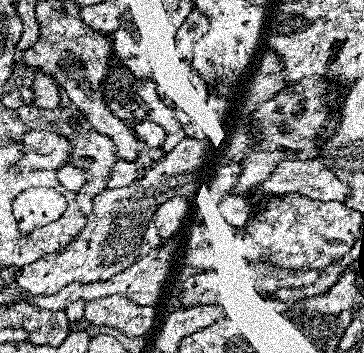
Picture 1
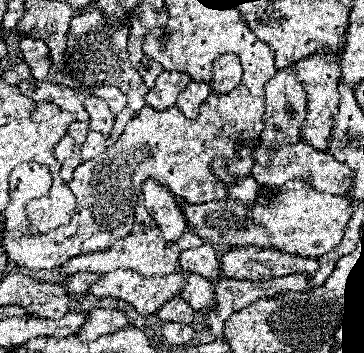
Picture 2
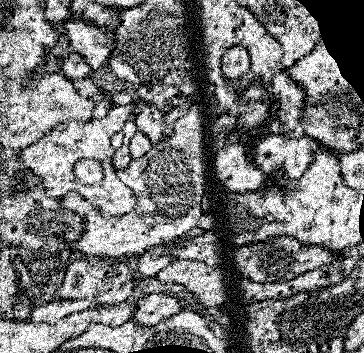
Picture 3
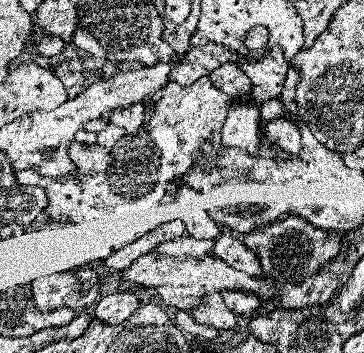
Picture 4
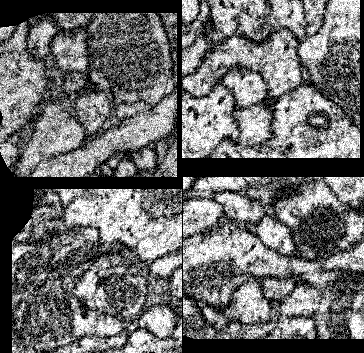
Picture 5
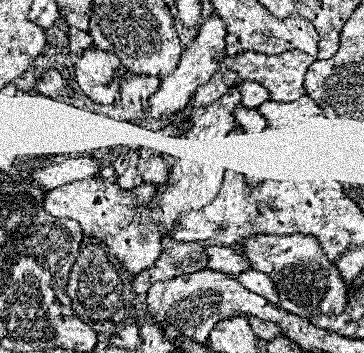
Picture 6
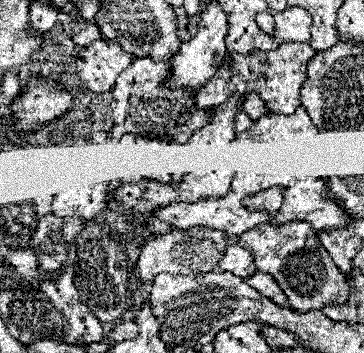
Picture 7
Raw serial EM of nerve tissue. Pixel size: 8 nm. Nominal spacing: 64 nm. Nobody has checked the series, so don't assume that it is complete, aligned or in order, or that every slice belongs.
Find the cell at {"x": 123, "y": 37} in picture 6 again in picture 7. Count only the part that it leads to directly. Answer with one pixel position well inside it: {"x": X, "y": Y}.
{"x": 133, "y": 13}

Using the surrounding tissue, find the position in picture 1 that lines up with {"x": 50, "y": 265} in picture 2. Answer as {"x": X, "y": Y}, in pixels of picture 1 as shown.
{"x": 58, "y": 290}

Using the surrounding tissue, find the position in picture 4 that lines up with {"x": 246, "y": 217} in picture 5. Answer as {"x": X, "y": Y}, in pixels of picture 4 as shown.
{"x": 210, "y": 240}

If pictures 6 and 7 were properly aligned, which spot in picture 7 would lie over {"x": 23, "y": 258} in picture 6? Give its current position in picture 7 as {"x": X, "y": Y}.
{"x": 25, "y": 259}

